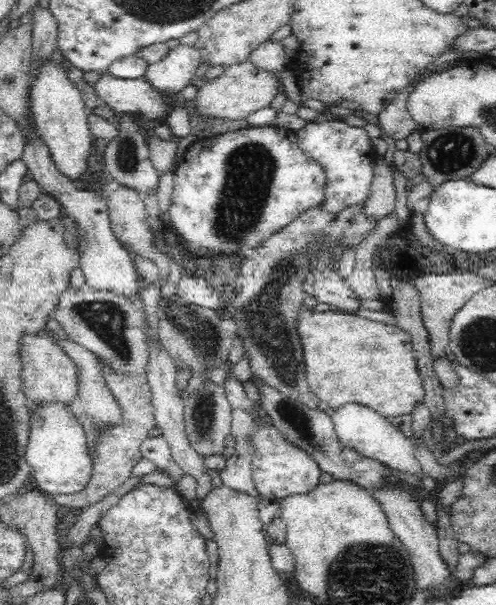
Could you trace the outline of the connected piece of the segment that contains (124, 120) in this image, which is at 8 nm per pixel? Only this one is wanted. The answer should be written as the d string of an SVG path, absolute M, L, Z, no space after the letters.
M124 115L116 124L116 137L107 142L104 151L105 167L110 175L120 183L121 186L129 187L144 200L146 195L158 189L159 172L154 170L149 158L149 147L147 136L140 126L140 121L134 122L129 115Z

